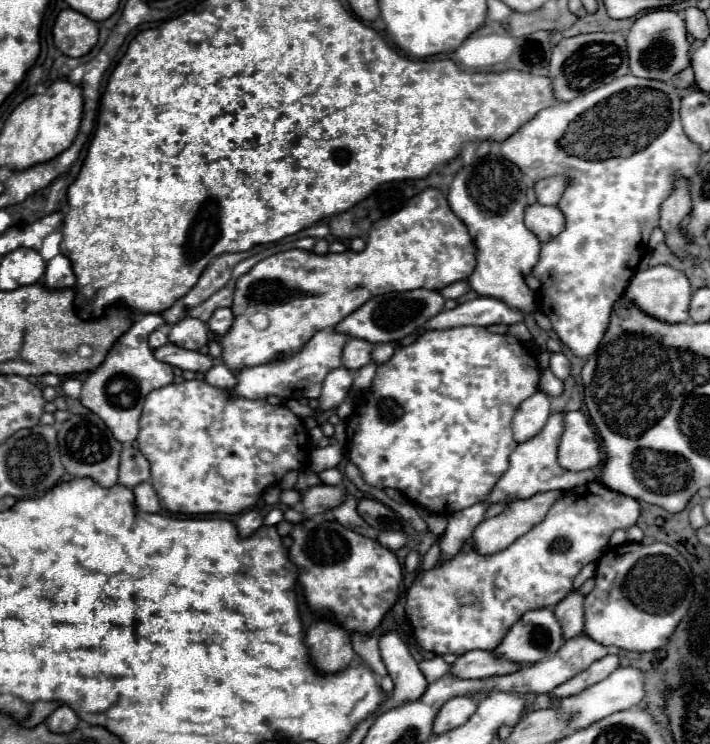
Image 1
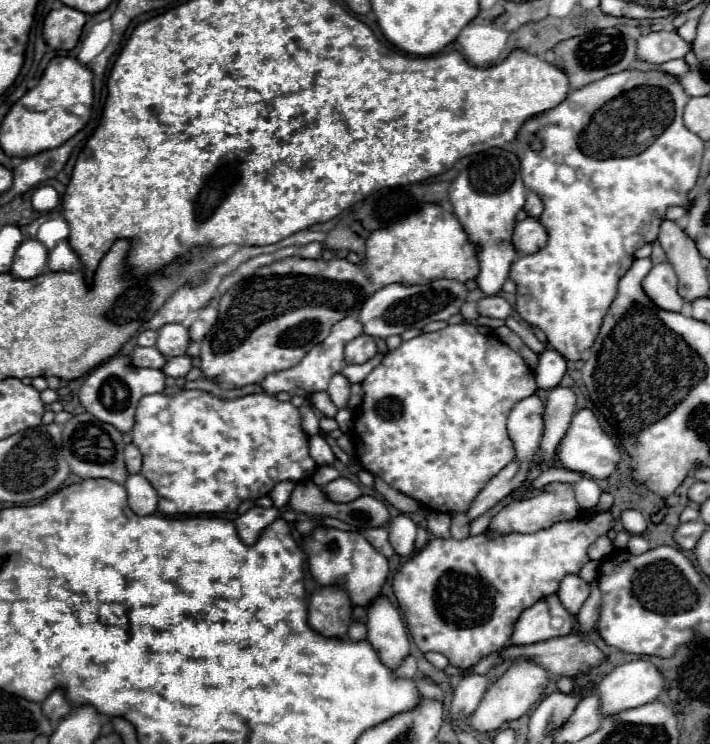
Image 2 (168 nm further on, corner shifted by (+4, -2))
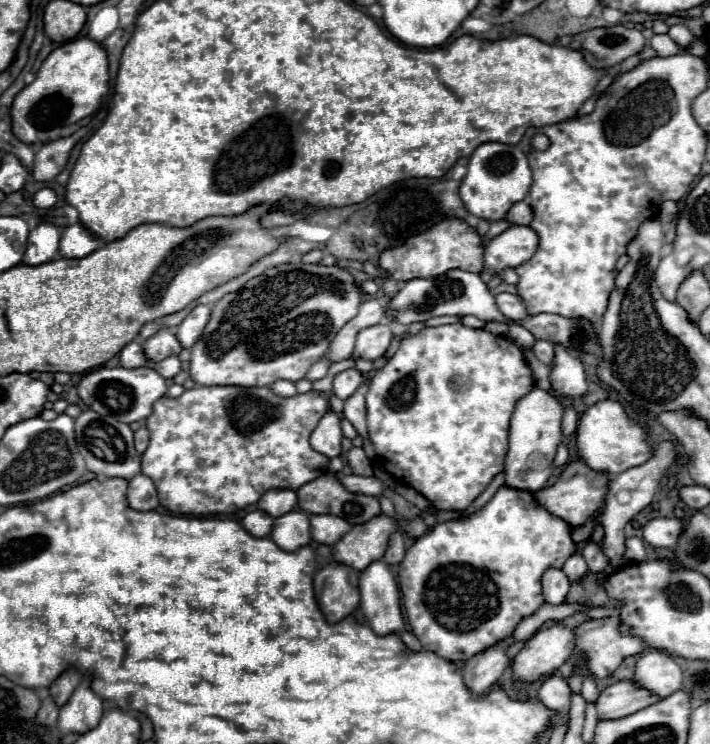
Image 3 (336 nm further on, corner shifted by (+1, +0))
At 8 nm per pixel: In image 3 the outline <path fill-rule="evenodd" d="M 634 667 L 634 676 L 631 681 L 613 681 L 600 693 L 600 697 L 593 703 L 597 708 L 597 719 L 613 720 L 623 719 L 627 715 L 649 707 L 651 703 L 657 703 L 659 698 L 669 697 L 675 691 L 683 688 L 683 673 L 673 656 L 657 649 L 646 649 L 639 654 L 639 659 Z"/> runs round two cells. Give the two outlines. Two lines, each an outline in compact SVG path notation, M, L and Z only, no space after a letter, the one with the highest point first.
M657 649L639 654L631 682L646 688L650 695L669 697L683 688L683 673L673 656Z
M622 680L613 681L613 684L603 689L600 697L593 704L597 708L598 721L602 721L623 719L658 701L659 698L650 695L646 688L638 687L636 683L629 680Z

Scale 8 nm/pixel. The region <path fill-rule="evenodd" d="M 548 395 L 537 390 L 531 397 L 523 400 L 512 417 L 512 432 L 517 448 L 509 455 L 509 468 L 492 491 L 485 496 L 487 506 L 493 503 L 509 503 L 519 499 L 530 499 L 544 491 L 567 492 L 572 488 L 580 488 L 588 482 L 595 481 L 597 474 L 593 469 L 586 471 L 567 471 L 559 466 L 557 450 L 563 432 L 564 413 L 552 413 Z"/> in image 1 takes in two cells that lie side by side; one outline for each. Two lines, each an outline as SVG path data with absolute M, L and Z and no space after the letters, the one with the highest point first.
M537 390L515 410L512 432L517 444L529 441L543 430L552 413L549 401L548 395Z
M559 412L551 413L540 433L529 441L518 443L517 448L509 455L507 472L499 478L499 481L492 487L492 491L485 496L484 502L487 506L493 505L493 503L509 503L519 499L530 499L533 495L544 491L567 492L572 488L580 488L581 485L595 481L597 474L593 469L574 472L559 466L557 450L564 428L563 415L564 413Z

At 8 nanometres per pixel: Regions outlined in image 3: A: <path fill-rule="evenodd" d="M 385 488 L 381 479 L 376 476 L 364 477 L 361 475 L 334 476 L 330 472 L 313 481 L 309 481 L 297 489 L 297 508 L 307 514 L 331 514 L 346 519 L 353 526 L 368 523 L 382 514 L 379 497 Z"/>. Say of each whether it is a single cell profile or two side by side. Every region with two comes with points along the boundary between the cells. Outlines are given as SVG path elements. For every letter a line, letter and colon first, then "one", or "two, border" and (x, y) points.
A: two, border (338, 477), (338, 481), (351, 492), (377, 496)

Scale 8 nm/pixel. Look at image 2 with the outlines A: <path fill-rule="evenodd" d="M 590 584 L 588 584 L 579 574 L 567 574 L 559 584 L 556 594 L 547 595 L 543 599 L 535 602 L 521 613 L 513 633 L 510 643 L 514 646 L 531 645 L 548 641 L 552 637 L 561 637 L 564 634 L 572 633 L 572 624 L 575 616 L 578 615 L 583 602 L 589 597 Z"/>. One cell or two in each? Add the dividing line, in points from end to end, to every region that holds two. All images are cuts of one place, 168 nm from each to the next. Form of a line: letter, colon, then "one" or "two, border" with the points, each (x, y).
A: two, border (557, 594), (561, 604), (574, 617)

